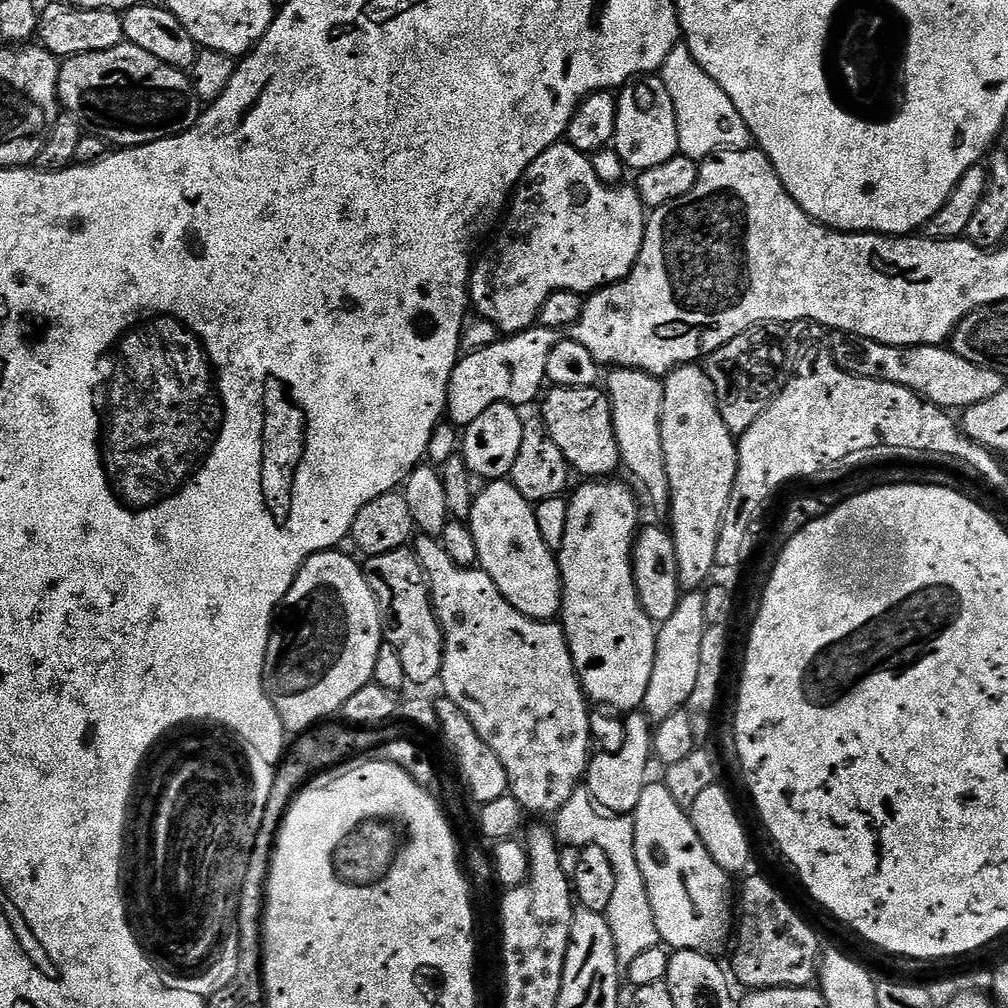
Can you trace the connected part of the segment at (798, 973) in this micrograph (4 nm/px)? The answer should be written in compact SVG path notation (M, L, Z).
M752 876L744 884L744 889L739 889L738 892L738 927L734 932L734 944L736 940L736 953L732 956L732 968L730 964L730 972L734 977L735 983L741 984L741 989L751 990L753 988L806 988L809 987L817 979L818 965L820 963L820 957L822 955L822 947L820 948L820 940L816 937L816 932L795 912L794 909L788 905L788 900L767 880L764 876Z

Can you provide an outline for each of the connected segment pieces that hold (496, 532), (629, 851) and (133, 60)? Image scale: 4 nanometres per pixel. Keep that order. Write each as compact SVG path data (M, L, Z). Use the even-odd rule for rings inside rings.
M507 479L494 480L488 483L486 490L476 496L472 503L472 513L466 521L474 534L474 546L478 546L478 564L490 578L494 578L494 586L502 590L506 602L514 606L531 620L555 621L560 615L560 604L564 601L564 587L560 584L560 566L557 557L542 542L542 534L538 531L538 518L533 501L522 498L518 490Z
M581 786L575 794L562 806L562 810L554 817L554 828L557 833L568 835L568 840L575 846L599 846L606 850L610 858L610 866L614 866L614 894L610 897L610 906L606 913L610 922L610 930L618 942L632 940L632 956L642 954L642 950L650 950L650 946L661 943L660 935L654 926L654 910L650 910L650 898L646 890L646 878L642 878L642 870L638 866L638 858L634 854L634 822L631 815L612 815L595 803L587 788Z
M127 42L114 46L114 50L67 57L60 66L58 90L61 105L81 121L89 120L96 127L93 129L99 130L109 145L117 149L137 148L188 132L200 121L202 111L202 102L187 71L154 58L154 54L146 54L142 46Z

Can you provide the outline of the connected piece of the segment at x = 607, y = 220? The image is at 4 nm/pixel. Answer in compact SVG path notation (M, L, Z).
M566 142L550 146L542 154L538 154L538 158L534 158L534 162L530 162L530 166L524 171L523 178L516 185L516 191L510 197L506 215L499 225L499 228L501 228L500 233L496 236L496 241L481 256L479 253L478 259L475 261L472 277L468 279L468 295L470 297L471 307L476 312L475 315L479 319L494 322L496 329L501 334L525 332L527 328L533 327L539 321L542 306L546 302L546 298L550 298L550 294L554 294L558 290L570 290L571 292L581 294L591 294L598 288L604 288L608 284L626 279L632 267L635 266L638 254L644 245L646 209L644 203L640 201L640 195L637 194L635 187L624 187L609 186L601 182L598 174L594 174L594 166L592 165L591 159L585 153L574 150L574 146L570 146Z

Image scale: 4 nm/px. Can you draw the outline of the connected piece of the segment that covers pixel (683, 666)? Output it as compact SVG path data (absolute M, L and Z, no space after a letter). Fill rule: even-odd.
M700 590L683 593L674 614L659 625L656 634L654 674L650 674L650 686L646 690L642 708L652 722L670 718L687 705L694 694L694 681L698 679L698 654L702 651L702 634L710 621L704 614L705 596Z

